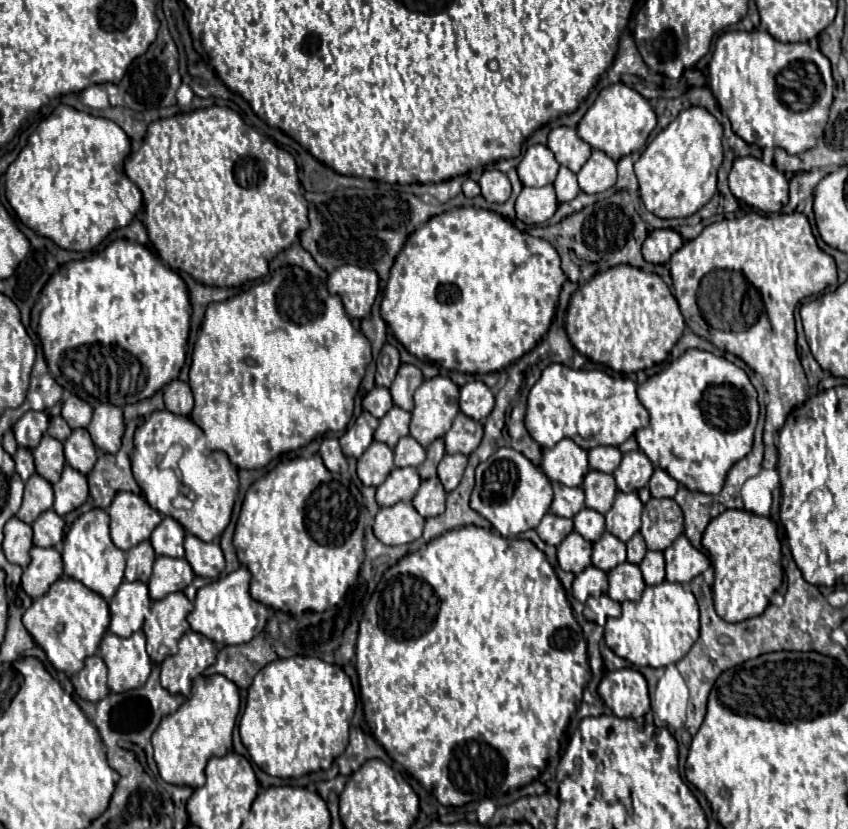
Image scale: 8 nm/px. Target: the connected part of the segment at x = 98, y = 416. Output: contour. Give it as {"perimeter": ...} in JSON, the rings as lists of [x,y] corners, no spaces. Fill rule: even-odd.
{"perimeter":[[[98,403],[94,407],[88,432],[102,452],[116,452],[124,434],[122,409],[110,403]]]}

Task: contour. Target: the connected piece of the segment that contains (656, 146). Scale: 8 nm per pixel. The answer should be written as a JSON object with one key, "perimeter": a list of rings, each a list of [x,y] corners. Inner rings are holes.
{"perimeter":[[[706,108],[682,110],[634,162],[640,198],[648,212],[660,218],[684,218],[706,206],[716,192],[716,172],[722,164],[722,124]]]}

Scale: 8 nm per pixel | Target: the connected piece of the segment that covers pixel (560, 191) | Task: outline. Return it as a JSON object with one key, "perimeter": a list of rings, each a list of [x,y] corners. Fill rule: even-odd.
{"perimeter":[[[566,166],[560,168],[556,180],[554,180],[554,188],[556,188],[556,196],[558,196],[558,202],[568,202],[568,200],[574,200],[580,192],[578,188],[578,180],[576,180],[576,174],[570,172]]]}

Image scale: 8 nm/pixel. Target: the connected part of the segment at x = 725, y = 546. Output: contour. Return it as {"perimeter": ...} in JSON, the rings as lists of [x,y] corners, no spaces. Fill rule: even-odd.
{"perimeter":[[[726,510],[708,524],[704,538],[702,538],[702,544],[710,552],[712,566],[716,572],[712,592],[714,592],[714,604],[716,604],[718,616],[724,618],[726,622],[732,622],[732,624],[760,616],[766,610],[770,596],[782,584],[782,562],[780,562],[782,552],[780,552],[780,540],[778,540],[774,522],[770,518],[756,516],[756,514],[750,514],[746,510]]]}

